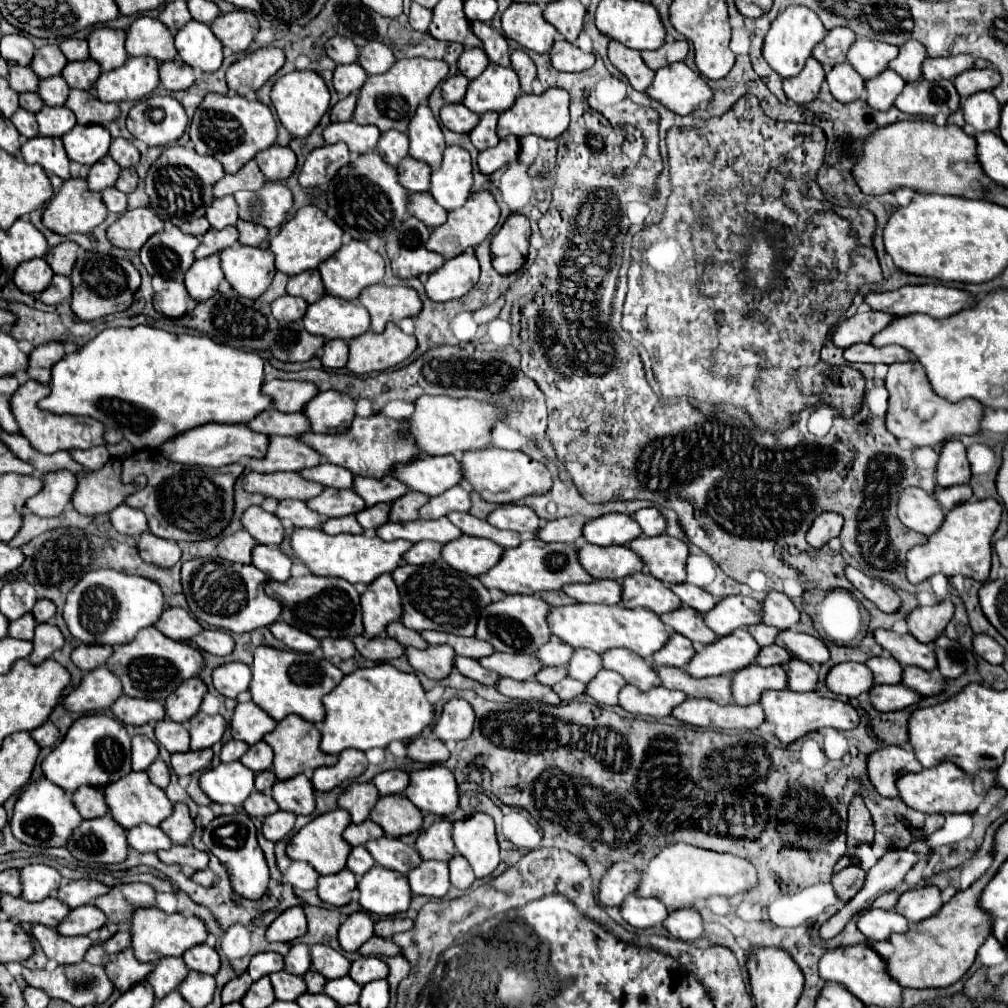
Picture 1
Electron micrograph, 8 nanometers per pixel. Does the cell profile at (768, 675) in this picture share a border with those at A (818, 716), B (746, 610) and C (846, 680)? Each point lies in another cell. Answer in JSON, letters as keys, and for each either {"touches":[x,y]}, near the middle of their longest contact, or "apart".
{"A":{"touches":[770,689]},"B":"apart","C":"apart"}

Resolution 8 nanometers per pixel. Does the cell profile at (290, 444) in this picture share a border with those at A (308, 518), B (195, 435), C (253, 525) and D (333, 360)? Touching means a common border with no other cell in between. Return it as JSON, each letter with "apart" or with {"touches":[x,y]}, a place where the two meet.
{"A":"apart","B":{"touches":[265,452]},"C":"apart","D":"apart"}

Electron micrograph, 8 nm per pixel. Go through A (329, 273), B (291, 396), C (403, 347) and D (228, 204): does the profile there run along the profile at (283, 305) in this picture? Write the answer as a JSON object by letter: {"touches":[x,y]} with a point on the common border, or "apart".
{"A":"apart","B":"apart","C":"apart","D":"apart"}

